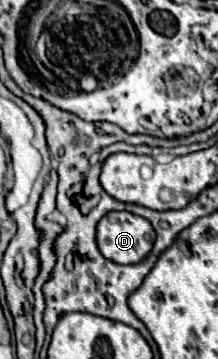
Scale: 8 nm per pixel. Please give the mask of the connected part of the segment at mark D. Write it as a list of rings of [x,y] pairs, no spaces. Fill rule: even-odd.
[[[109,212],[99,220],[95,240],[107,260],[135,264],[151,252],[155,230],[149,220],[131,212]]]

